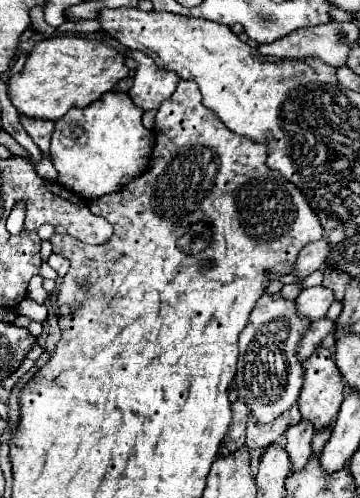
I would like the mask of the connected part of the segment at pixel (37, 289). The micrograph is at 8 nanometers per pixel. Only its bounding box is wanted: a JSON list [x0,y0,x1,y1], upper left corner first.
[28,274,48,304]

